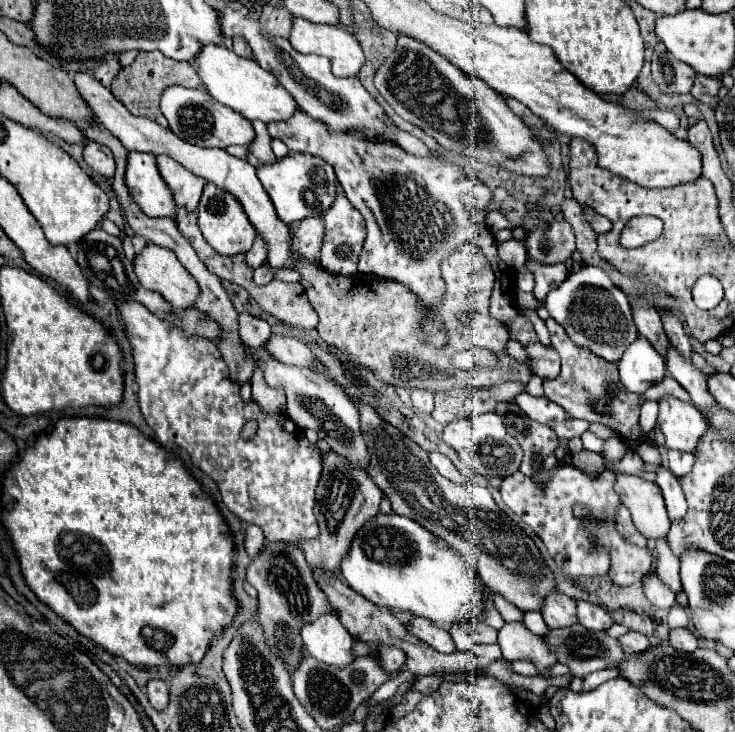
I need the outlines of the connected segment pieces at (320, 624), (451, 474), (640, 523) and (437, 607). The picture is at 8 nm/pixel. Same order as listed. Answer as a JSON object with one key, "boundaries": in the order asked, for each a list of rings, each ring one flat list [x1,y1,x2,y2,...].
{"boundaries":[[[332,613,320,615,316,621,302,625,300,629,304,651,328,665,344,667,352,663,352,635,344,629,340,619]],[[430,451,428,453,428,457,430,457,430,463,444,475,444,477,448,477,448,479,454,479,456,483,466,483,466,477,452,465,452,461,446,457,446,455,442,455,442,453,436,453,436,451]],[[618,475,616,493,624,507,630,509,636,529,644,537,666,537,670,531,668,513,660,487,634,475]],[[378,513,366,521,352,539,350,551,340,561,340,575,348,587,374,605,410,611,412,615,430,619,442,629,480,617,484,607,482,597,484,591,488,591,480,579,476,579,476,571,464,565,460,555,454,555,446,543,440,543,416,521,396,513]]]}

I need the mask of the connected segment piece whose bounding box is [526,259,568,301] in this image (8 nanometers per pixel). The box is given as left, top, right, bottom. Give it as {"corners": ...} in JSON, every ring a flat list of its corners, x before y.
{"corners":[[528,259,526,261,526,269,534,275,535,286,533,294,538,301,544,301,546,293,556,285,560,283,560,279,566,279,568,275,568,269,564,263,558,263,558,265,542,265,534,259]]}

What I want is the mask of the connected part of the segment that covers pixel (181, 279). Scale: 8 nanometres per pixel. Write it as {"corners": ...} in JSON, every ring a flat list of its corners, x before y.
{"corners":[[146,245,132,263,142,287,158,291,176,309,194,305,198,297,198,285,170,249]]}

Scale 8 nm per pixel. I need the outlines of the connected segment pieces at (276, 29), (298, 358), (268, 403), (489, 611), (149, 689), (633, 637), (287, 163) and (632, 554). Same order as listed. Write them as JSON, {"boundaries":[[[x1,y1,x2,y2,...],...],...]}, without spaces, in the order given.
{"boundaries":[[[264,5,262,13,260,13,260,23,268,35,288,37,292,31,292,25,294,25,294,15,290,11,286,11,282,5,280,7]],[[272,335,264,349,274,355,278,361,282,363,288,363,288,365,304,365,308,369,312,369,316,363,316,355,310,351,308,345,304,345,300,339,296,337,282,337,282,335]],[[258,367,254,369,254,375,252,375,252,399,258,403,258,407,264,415,280,415,282,413,284,391,270,389,264,383]],[[484,601,484,603,486,603,486,611,484,611,484,615,482,615,482,621,488,623,490,627,494,625,496,629,500,629,500,627,504,625,504,619,500,617,500,613,496,611,496,607,494,607,492,601]],[[152,679,148,685,146,685,146,697,148,701,152,703,154,709,162,711,166,705,168,705,168,685,160,679]],[[628,631,626,635,618,637,618,643,620,643,624,655,632,655,636,651,646,651,650,647,648,637,642,633,636,633,636,631]],[[288,153,284,159,260,165,258,179,274,203,276,215,292,225,306,217,322,217,336,197,336,175,334,169,320,157,308,153]],[[608,523,608,529,598,529,596,537,598,537,598,543,608,547,612,555,612,567,608,573,612,583,620,587,628,587,632,583,642,581,642,577,652,565,652,555,648,549,640,549,624,541,618,535,614,523]]]}

